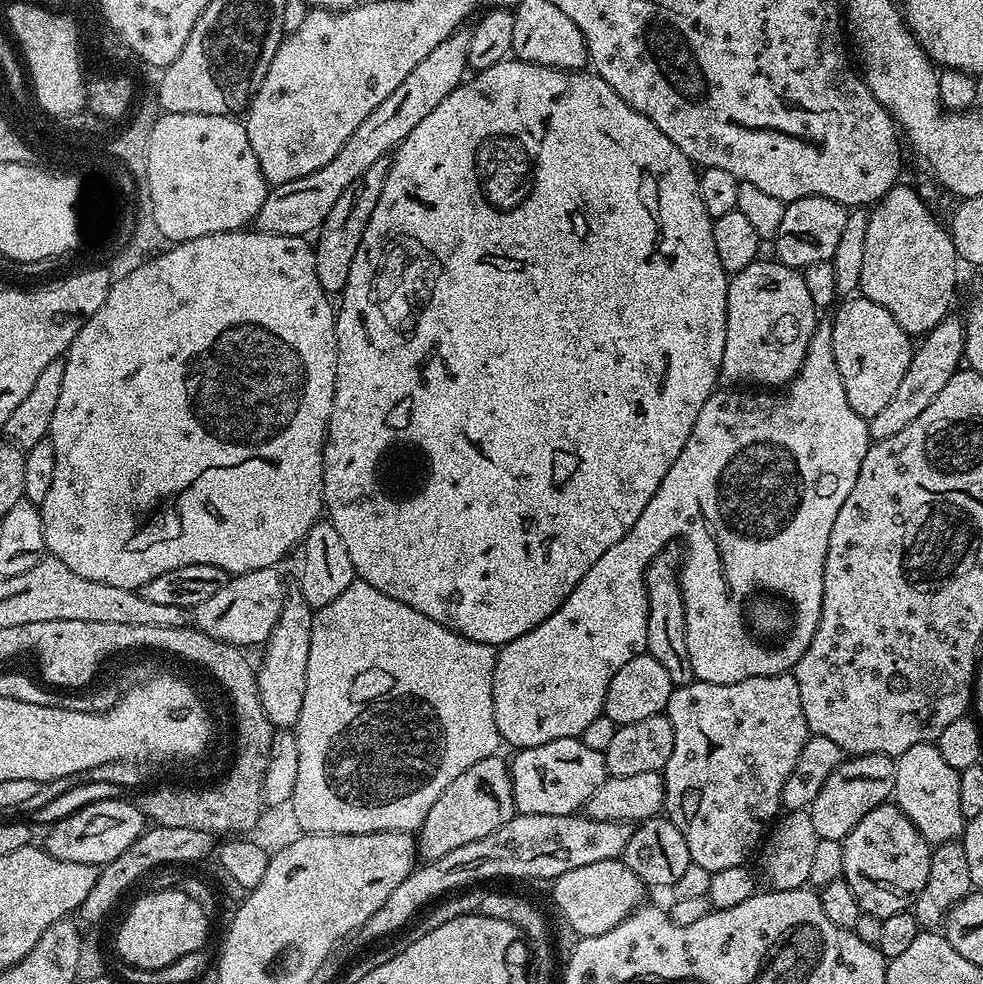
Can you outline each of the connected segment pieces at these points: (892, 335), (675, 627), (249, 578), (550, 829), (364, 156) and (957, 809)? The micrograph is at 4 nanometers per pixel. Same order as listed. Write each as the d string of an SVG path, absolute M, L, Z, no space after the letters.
M863 294L845 300L848 301L835 309L836 317L830 320L834 362L838 362L838 374L854 414L870 418L878 414L878 410L882 410L882 406L886 406L886 402L894 395L894 390L898 390L910 366L914 344L902 326L894 322L894 314L890 314L886 306L870 302Z
M675 547L664 548L656 559L648 566L646 573L646 583L648 586L648 629L646 630L647 655L656 659L665 668L666 674L670 674L673 685L690 684L694 679L694 652L688 646L686 638L686 610L684 609L684 599L680 589L680 577L678 575L678 565L681 563L681 553L675 552Z
M271 567L232 576L218 594L202 602L202 606L191 609L191 623L198 630L210 634L210 638L218 638L236 648L251 650L255 644L256 647L264 645L282 614L286 599L284 580L276 571L275 567Z
M517 814L510 822L506 822L494 834L486 834L486 838L478 838L478 842L466 842L466 846L458 846L458 850L450 850L437 860L421 863L412 869L402 886L386 898L384 908L378 910L372 919L364 925L363 935L384 936L388 931L396 932L419 908L427 906L431 900L439 898L443 892L451 888L460 888L463 884L472 884L475 880L496 880L499 876L525 876L528 880L545 880L551 882L557 876L566 874L566 870L578 870L578 866L590 866L590 862L606 862L619 860L626 850L626 842L630 842L633 825L622 820L595 820L586 814L559 816L558 814Z
M457 30L450 34L446 42L434 46L434 50L430 50L430 54L426 54L426 58L422 58L422 62L418 62L414 70L410 70L408 77L394 89L390 98L386 98L386 102L374 106L374 110L370 110L370 114L362 118L358 130L354 130L354 134L346 138L346 146L342 146L342 150L338 150L338 154L334 154L334 158L330 158L326 166L314 170L314 174L306 174L306 178L294 178L294 182L275 185L262 202L262 210L258 210L255 227L270 234L302 237L307 237L308 232L315 233L322 227L326 214L330 214L334 202L338 202L338 198L346 191L346 186L350 186L350 182L355 182L370 165L378 162L378 158L391 157L406 134L410 134L410 130L414 130L414 126L418 126L418 122L422 122L422 118L426 118L426 114L430 114L430 110L434 110L438 102L445 100L451 92L465 83L464 72L469 71L471 38L472 33L468 30Z
M929 742L910 746L901 756L895 757L896 761L896 791L894 793L894 803L900 807L902 814L914 822L918 834L928 840L929 845L935 846L947 840L960 840L964 835L964 825L966 823L962 814L962 793L958 790L960 774L954 770L954 766L949 766L942 754L938 754L935 743Z

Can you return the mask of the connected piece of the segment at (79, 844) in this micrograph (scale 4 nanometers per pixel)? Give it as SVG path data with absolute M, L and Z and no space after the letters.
M128 798L94 802L92 805L83 806L69 817L62 818L47 829L48 837L42 841L43 847L54 858L62 858L62 862L86 862L103 866L114 862L118 854L122 854L146 830L146 817L135 803Z

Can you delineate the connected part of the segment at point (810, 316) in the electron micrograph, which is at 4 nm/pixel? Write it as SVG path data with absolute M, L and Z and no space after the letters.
M758 258L746 270L735 273L728 281L726 294L726 350L722 350L719 383L724 386L763 386L776 390L787 385L800 372L818 323L814 298L806 291L806 282L797 269L775 258Z

